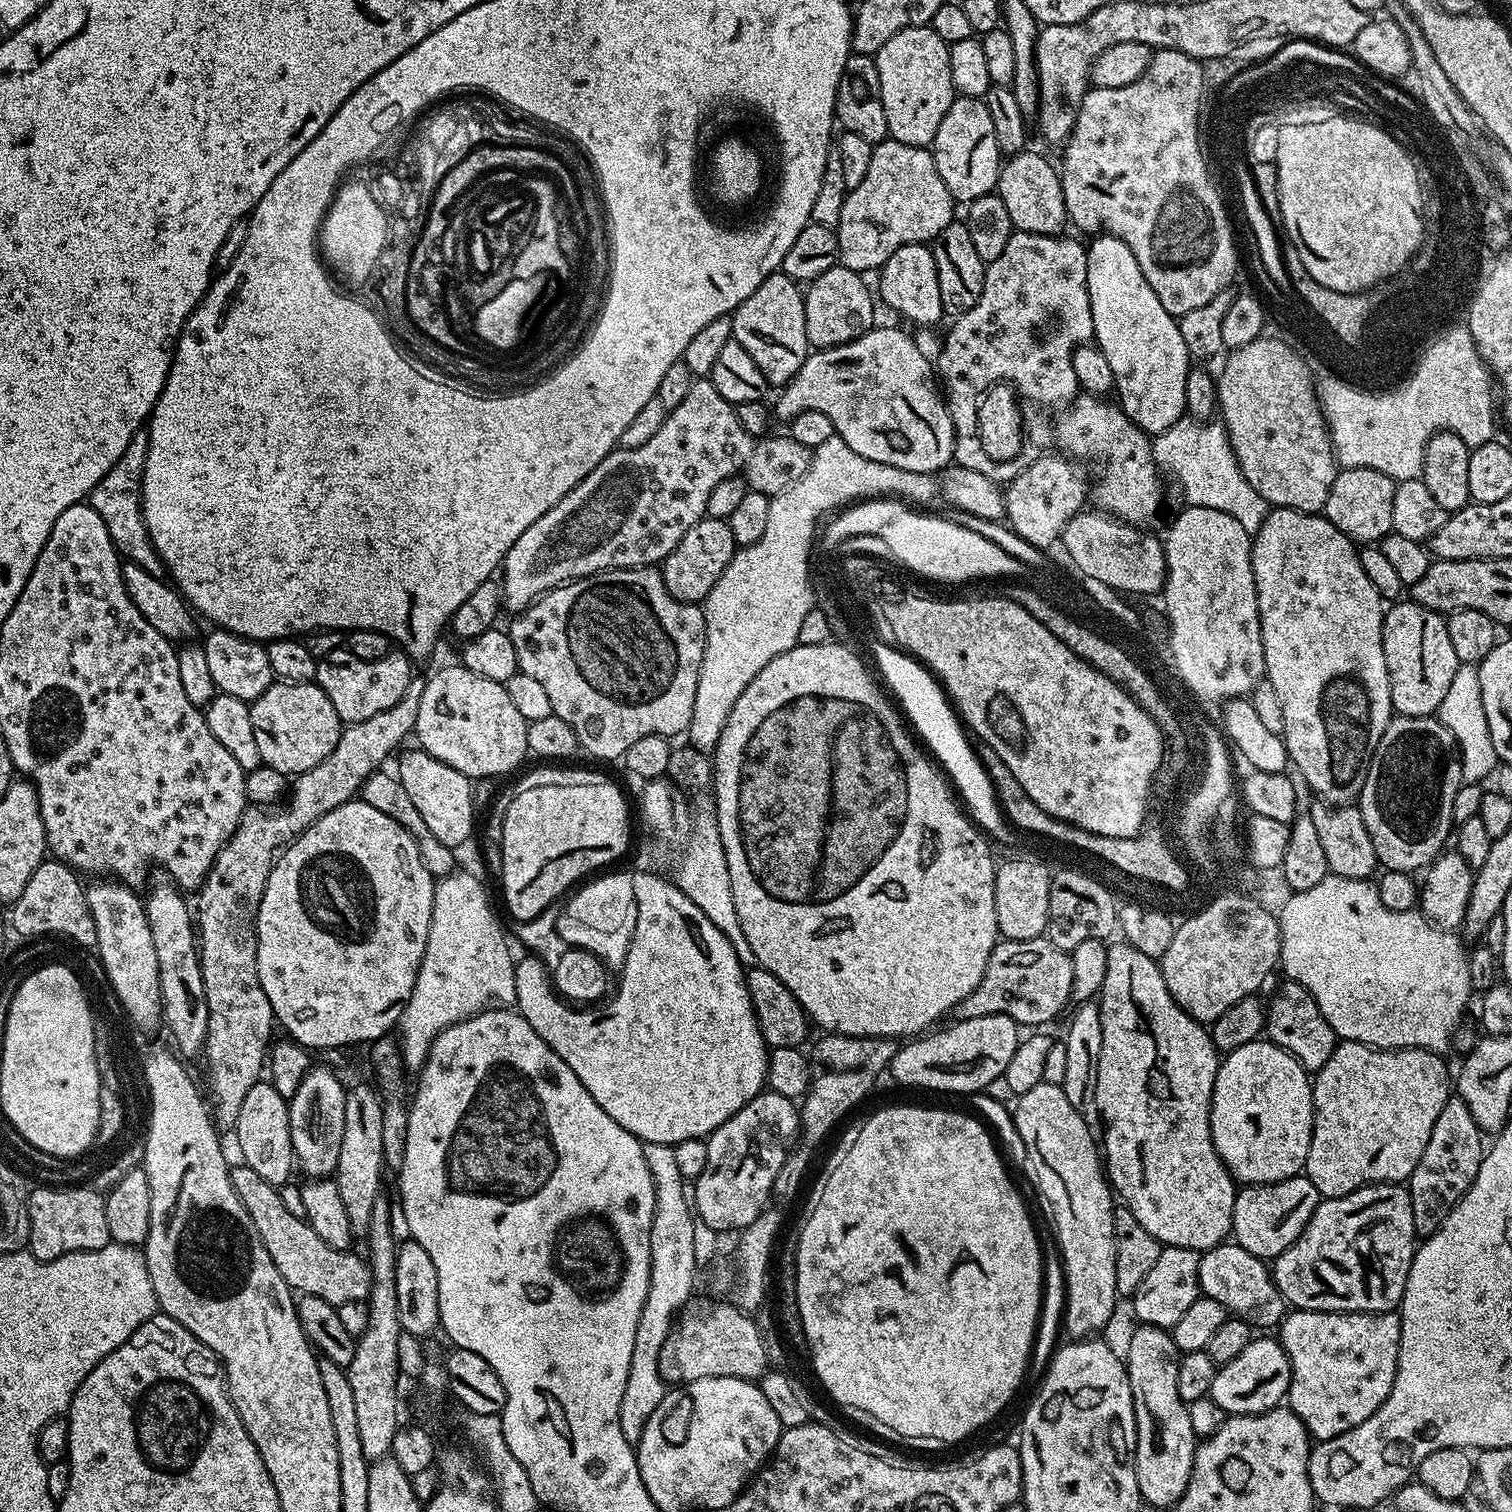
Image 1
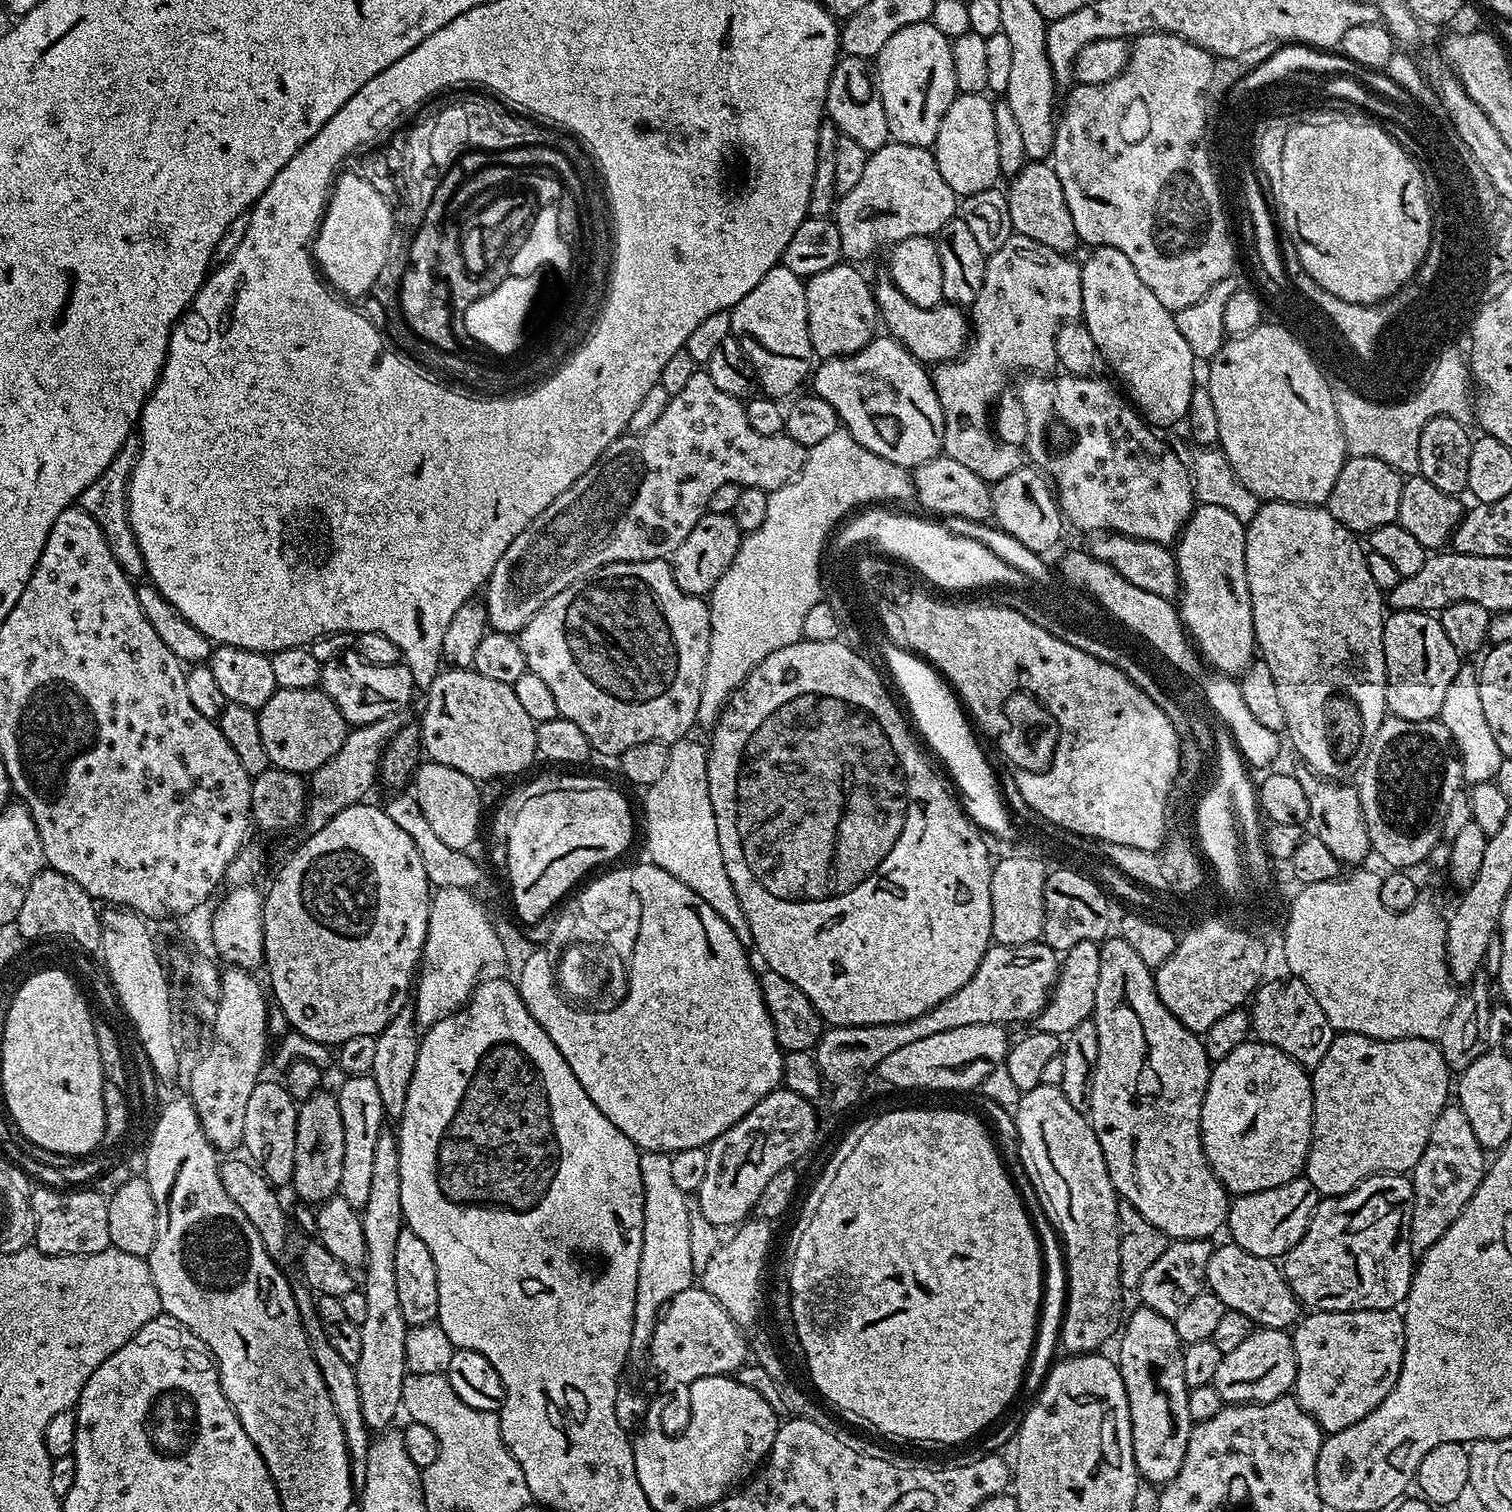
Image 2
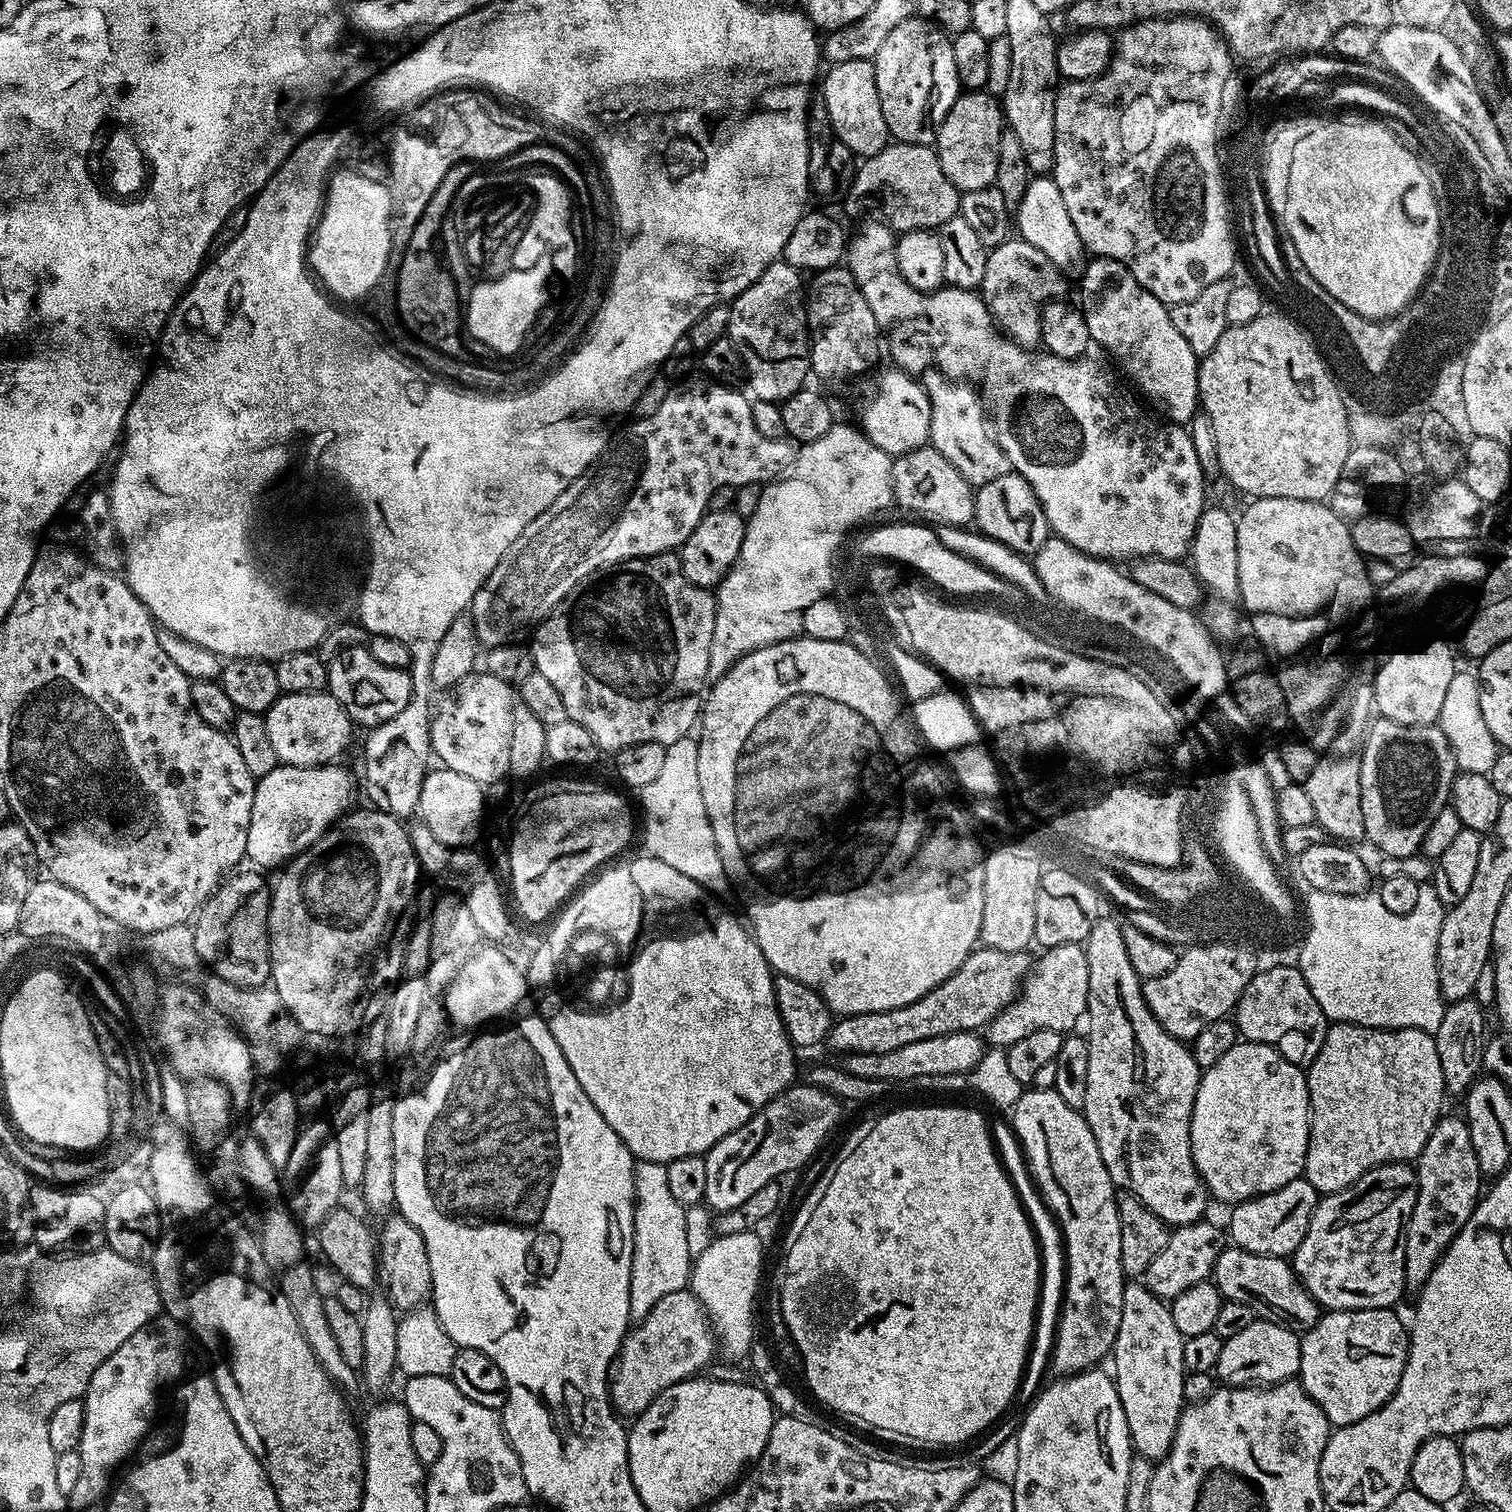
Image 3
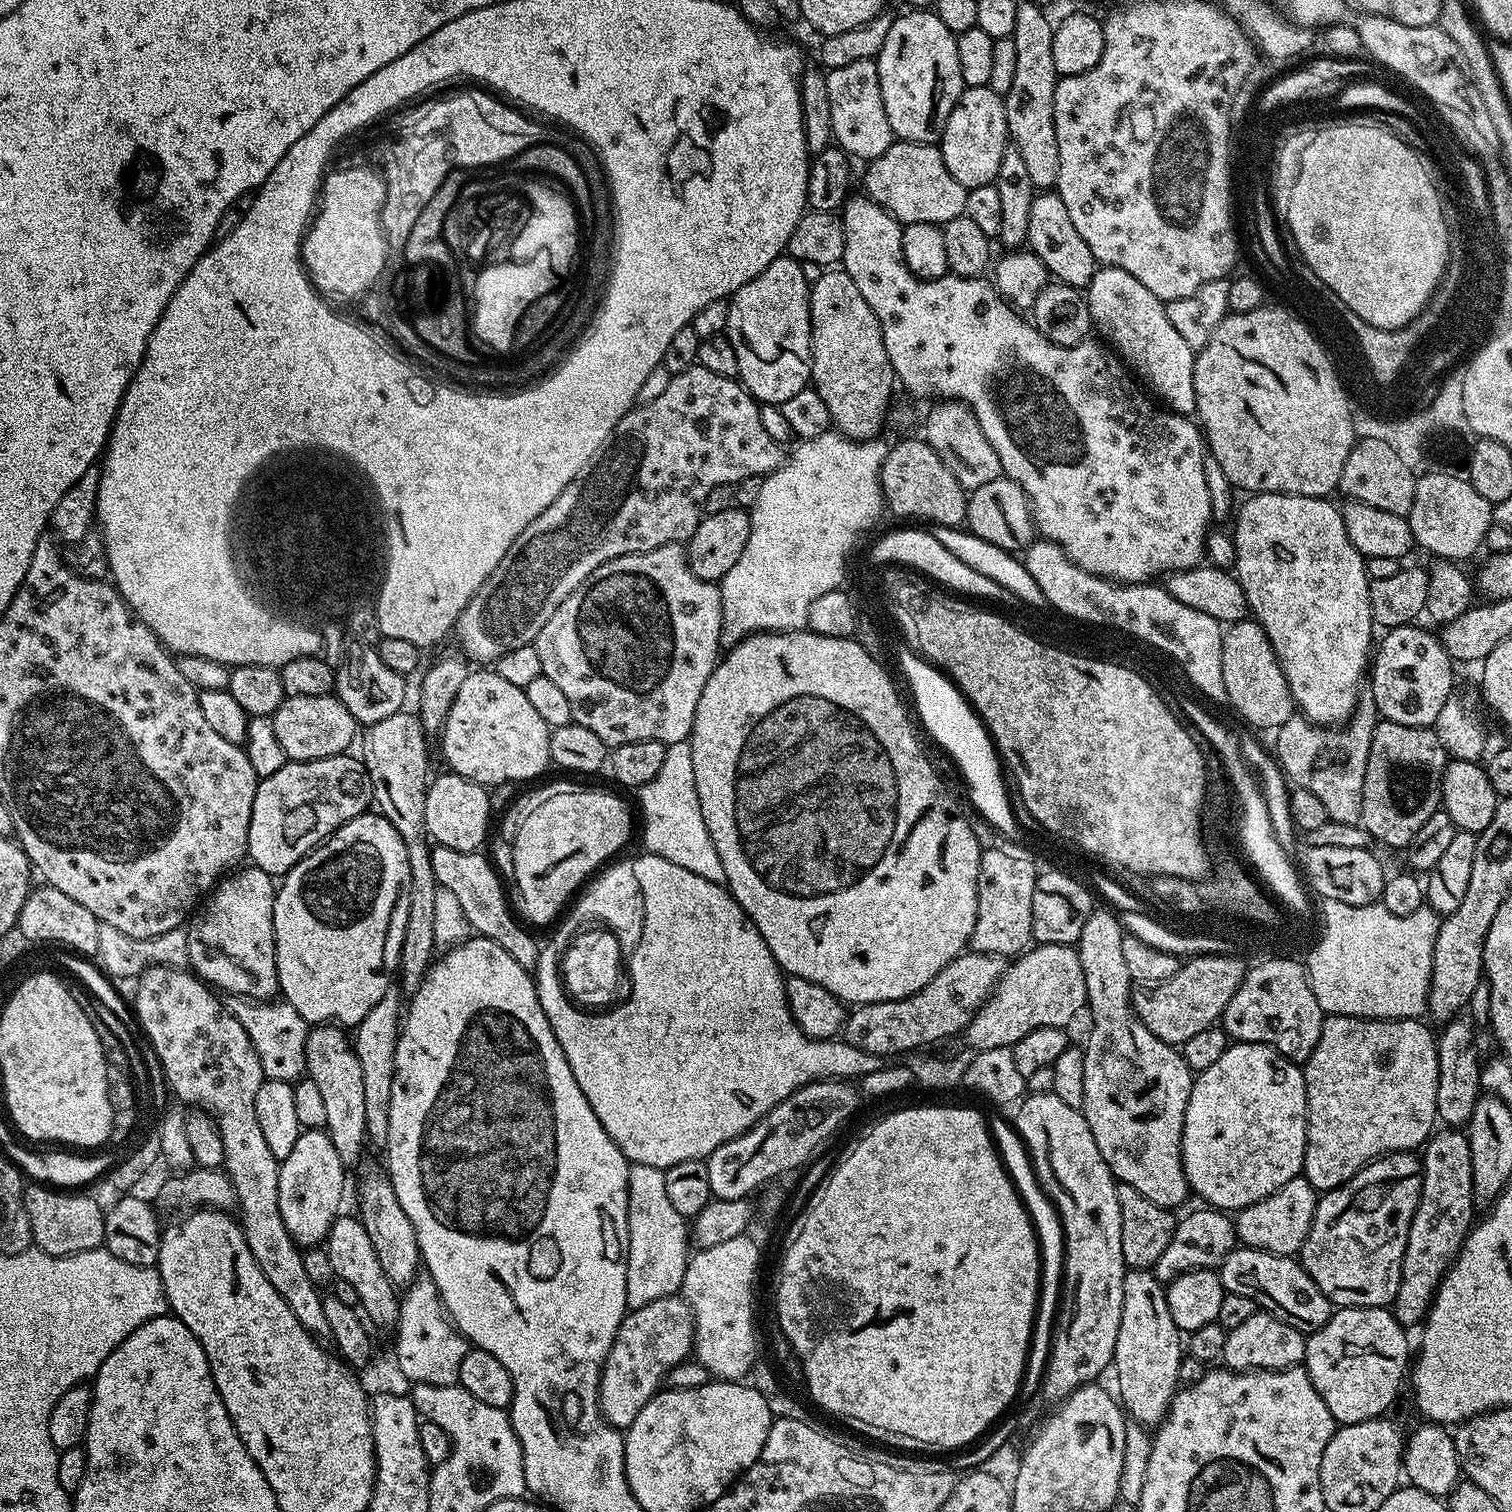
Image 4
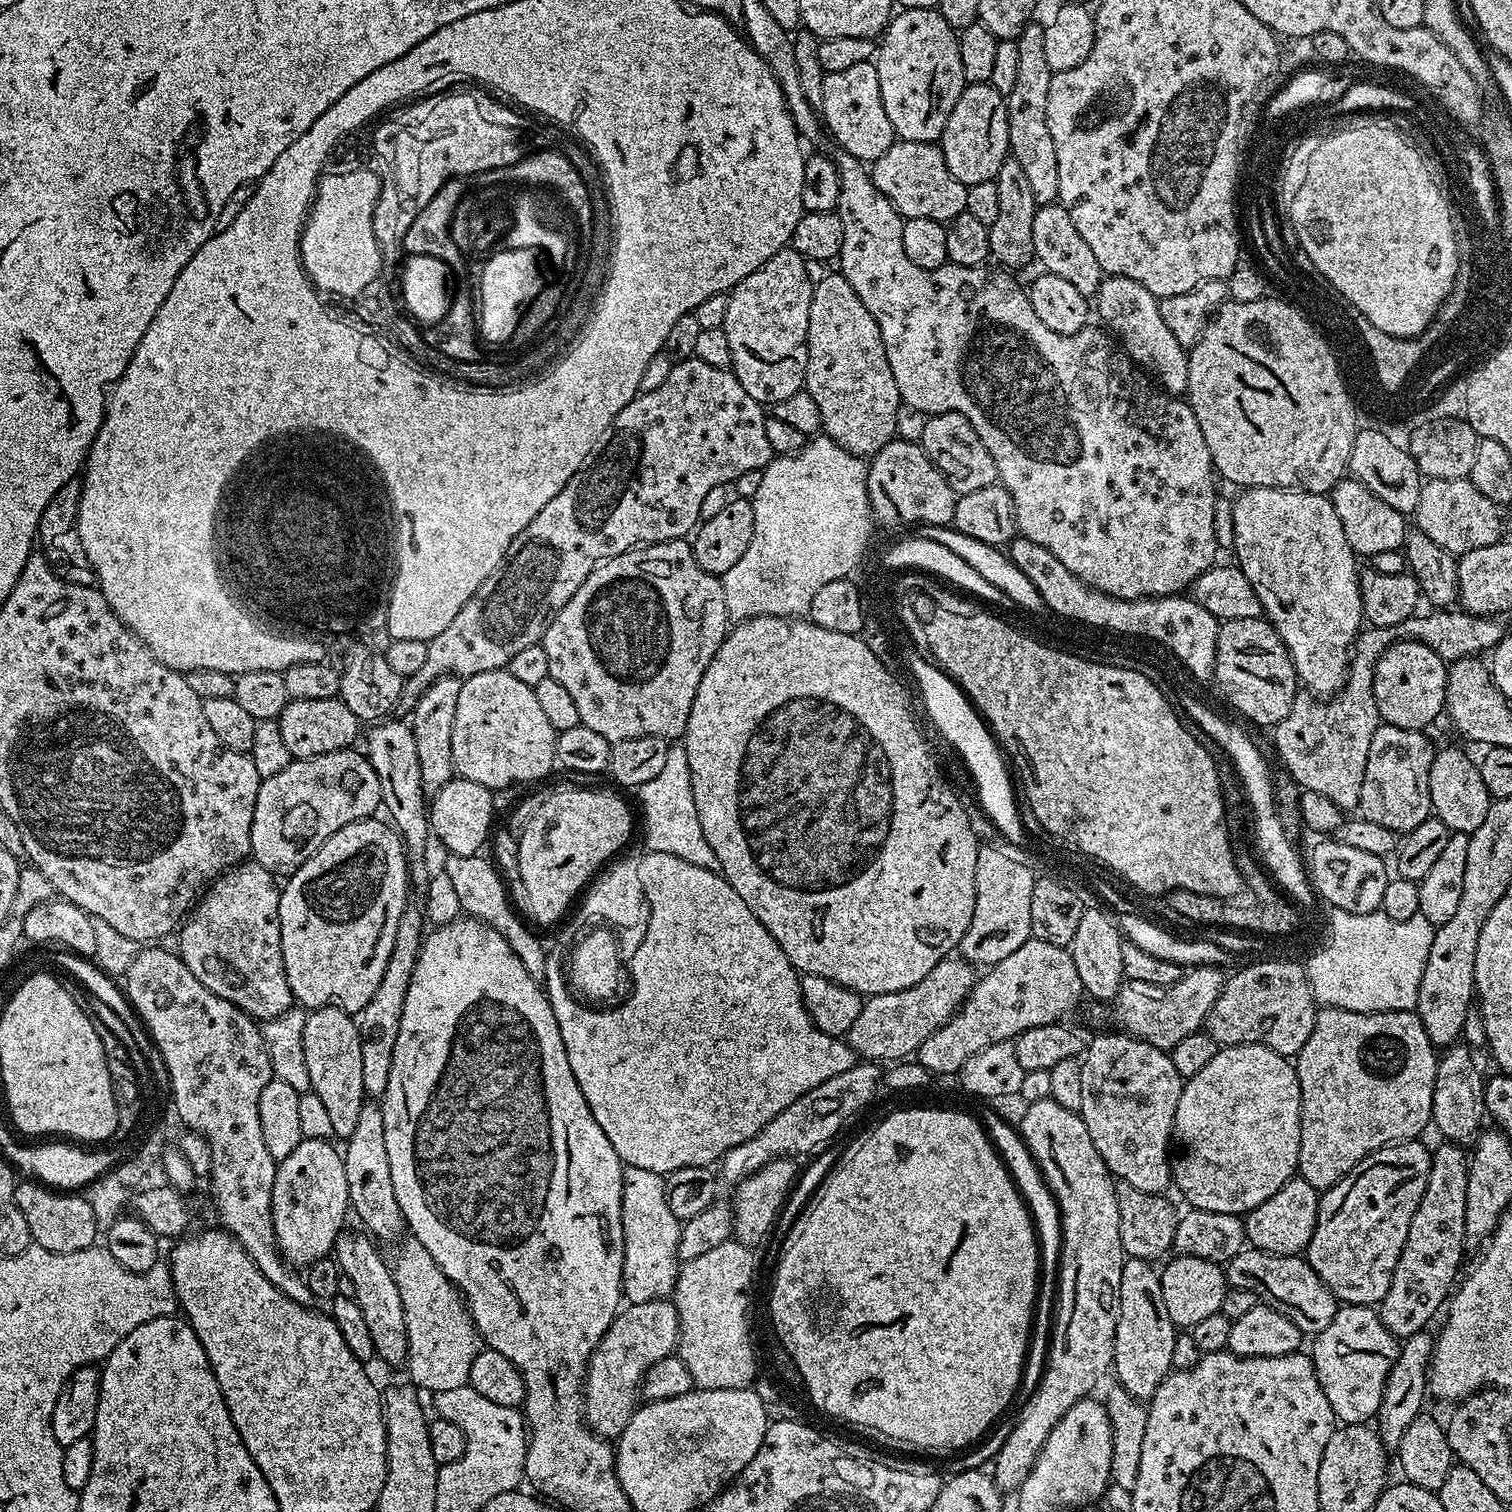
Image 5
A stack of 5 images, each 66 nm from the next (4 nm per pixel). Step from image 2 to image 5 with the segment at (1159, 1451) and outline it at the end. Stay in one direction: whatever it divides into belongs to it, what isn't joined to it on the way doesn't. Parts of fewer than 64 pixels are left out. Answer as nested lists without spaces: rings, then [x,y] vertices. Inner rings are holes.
[[[1125,1259],[1120,1279],[1120,1307],[1116,1317],[1116,1333],[1114,1334],[1114,1354],[1112,1368],[1116,1372],[1118,1384],[1137,1401],[1147,1402],[1152,1399],[1154,1390],[1173,1371],[1174,1342],[1178,1335],[1176,1322],[1170,1318],[1170,1310],[1166,1310],[1166,1302],[1162,1299],[1159,1271],[1149,1261]]]

